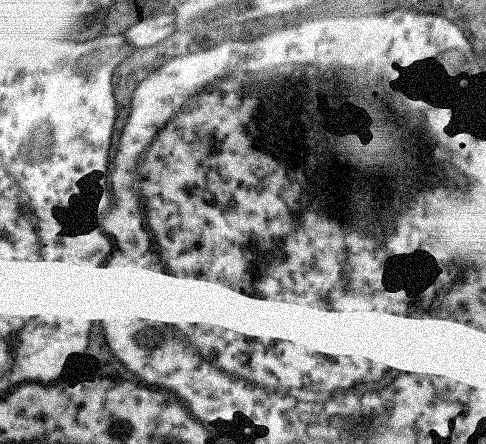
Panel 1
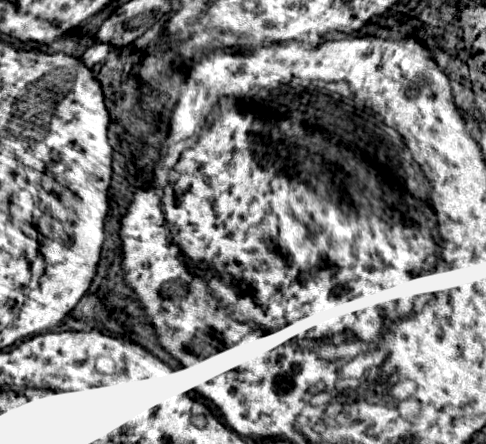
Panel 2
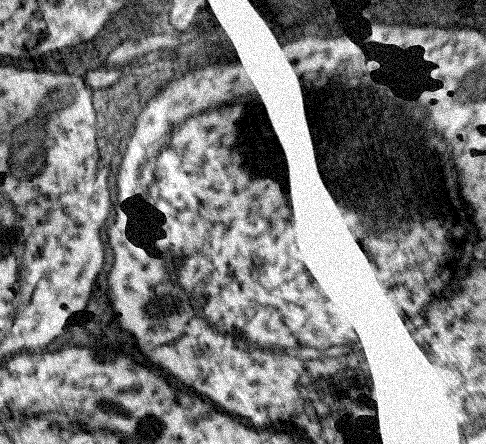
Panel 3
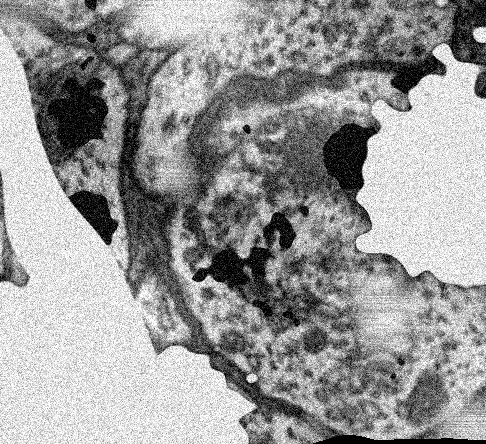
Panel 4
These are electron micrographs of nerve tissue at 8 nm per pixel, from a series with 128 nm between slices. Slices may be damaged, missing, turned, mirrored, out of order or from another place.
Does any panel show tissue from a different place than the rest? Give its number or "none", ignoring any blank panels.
none

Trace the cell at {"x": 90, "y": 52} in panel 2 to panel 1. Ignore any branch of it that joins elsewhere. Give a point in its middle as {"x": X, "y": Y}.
{"x": 154, "y": 30}

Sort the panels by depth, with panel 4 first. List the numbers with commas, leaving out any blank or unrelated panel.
4, 2, 3, 1

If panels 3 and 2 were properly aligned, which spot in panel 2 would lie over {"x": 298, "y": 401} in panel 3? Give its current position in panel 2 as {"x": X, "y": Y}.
{"x": 300, "y": 424}

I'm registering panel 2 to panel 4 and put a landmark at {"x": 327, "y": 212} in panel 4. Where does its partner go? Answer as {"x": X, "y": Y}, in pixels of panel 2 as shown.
{"x": 298, "y": 198}

